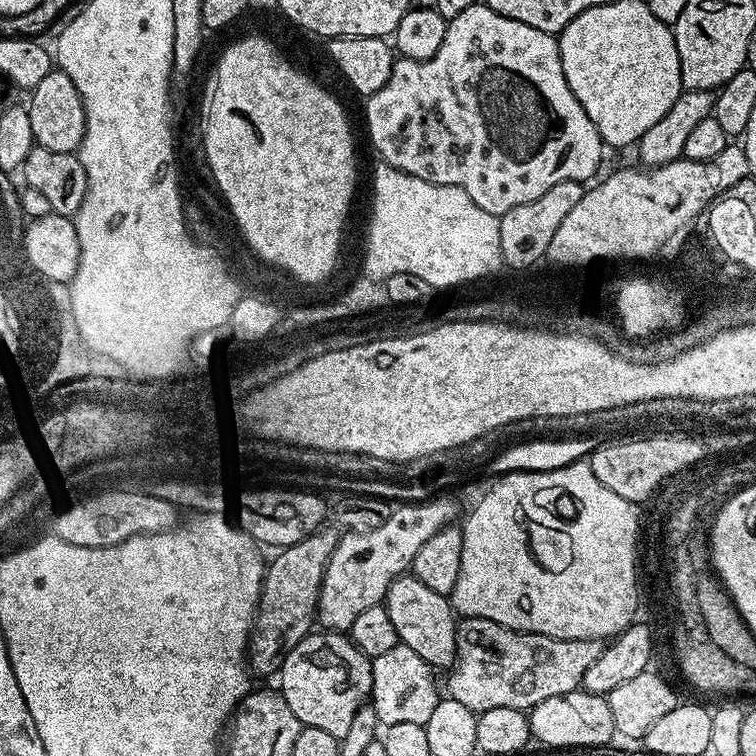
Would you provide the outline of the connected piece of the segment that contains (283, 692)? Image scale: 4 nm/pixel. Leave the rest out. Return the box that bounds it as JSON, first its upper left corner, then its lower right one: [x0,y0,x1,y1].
[278,630,373,738]

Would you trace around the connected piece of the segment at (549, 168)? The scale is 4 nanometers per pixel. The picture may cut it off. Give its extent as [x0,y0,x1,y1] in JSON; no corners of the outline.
[364,2,606,218]

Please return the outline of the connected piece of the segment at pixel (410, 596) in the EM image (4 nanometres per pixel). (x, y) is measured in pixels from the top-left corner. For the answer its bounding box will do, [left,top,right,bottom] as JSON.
[386,574,458,670]

